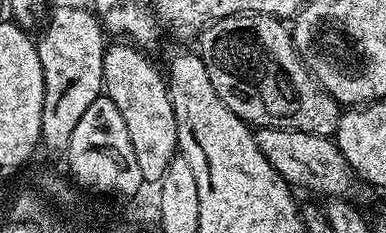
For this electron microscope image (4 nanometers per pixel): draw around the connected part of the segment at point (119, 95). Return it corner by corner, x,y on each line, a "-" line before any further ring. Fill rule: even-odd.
122,40
117,43
109,43
104,50
104,92
122,113
144,182
155,185
164,178
169,161
178,150
177,120
170,104
167,81
139,47

